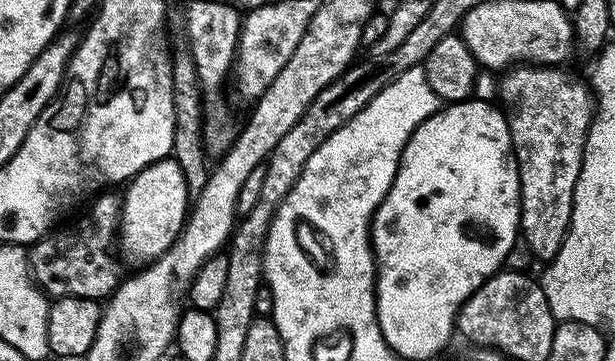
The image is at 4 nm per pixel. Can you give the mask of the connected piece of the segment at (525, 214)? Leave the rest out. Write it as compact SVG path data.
M518 63L500 74L500 104L513 140L521 184L519 233L541 263L553 260L569 230L585 137L595 116L590 86L563 70L552 65Z

